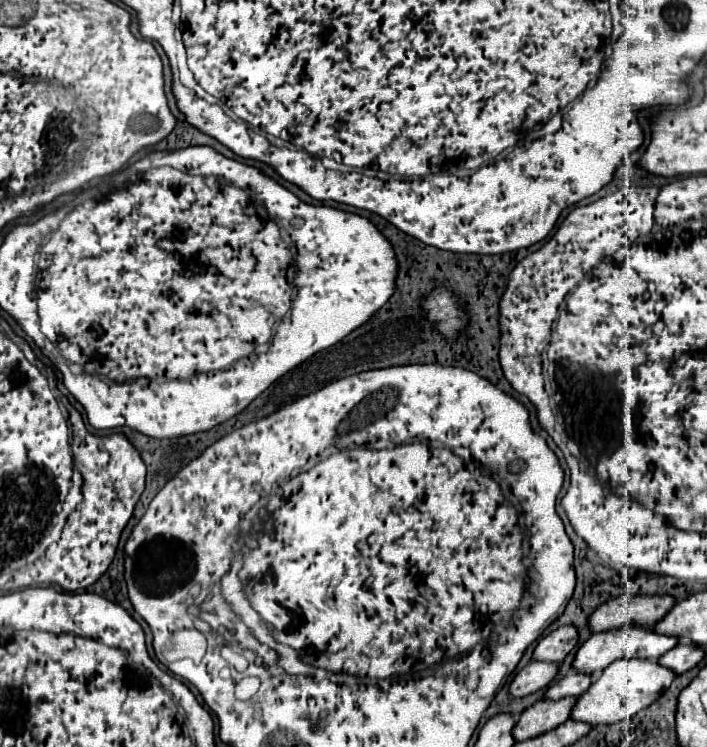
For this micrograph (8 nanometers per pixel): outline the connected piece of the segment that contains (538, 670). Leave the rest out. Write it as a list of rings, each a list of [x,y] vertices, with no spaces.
[[[529,662],[523,670],[517,672],[513,682],[509,684],[509,696],[523,698],[537,690],[543,690],[557,674],[559,664],[543,664],[543,662]]]

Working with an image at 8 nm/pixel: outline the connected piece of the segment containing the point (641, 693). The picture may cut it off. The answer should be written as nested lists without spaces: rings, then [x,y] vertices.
[[[615,660],[607,666],[589,686],[585,694],[571,708],[571,720],[595,724],[615,724],[635,716],[639,710],[651,706],[673,682],[675,674],[671,670],[659,666],[657,662],[643,662],[643,660]]]

